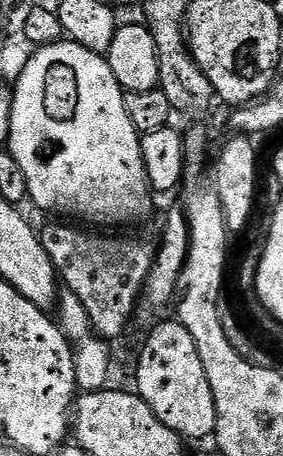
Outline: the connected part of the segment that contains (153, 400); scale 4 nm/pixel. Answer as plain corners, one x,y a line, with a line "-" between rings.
176,320
160,323
142,346
134,378
138,381
138,397
144,399
148,408
152,408
157,418
172,428
172,432
184,440
211,437
214,434
216,404
204,364
200,364
200,352
196,352
196,343
192,336
188,336
188,328

